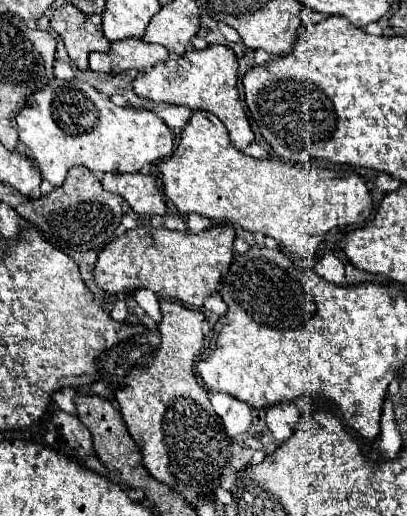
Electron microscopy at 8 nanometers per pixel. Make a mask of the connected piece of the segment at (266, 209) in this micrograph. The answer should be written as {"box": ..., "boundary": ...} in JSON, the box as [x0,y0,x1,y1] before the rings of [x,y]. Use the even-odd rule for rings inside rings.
{"box":[157,112,373,258],"boundary":[[[193,112],[177,150],[157,168],[163,178],[163,192],[179,214],[195,212],[217,222],[239,224],[247,232],[275,238],[299,258],[317,258],[319,244],[331,228],[363,224],[373,210],[371,194],[359,174],[343,169],[299,168],[277,158],[255,160],[229,142],[223,122],[209,112]]]}

